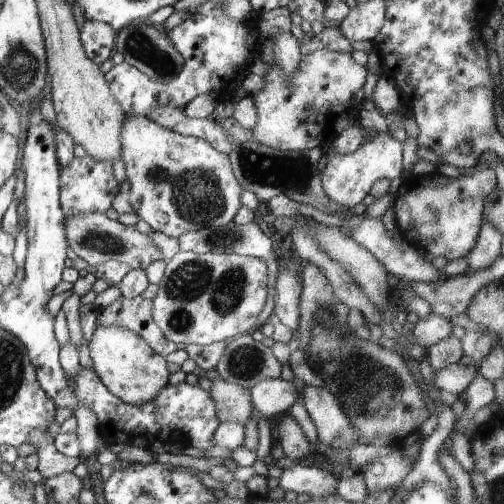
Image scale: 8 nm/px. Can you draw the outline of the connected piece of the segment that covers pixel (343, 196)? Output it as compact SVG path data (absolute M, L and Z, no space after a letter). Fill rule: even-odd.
M375 132L372 139L364 141L356 152L348 155L340 155L335 150L330 148L328 154L325 154L328 157L328 162L321 172L321 183L323 191L331 199L345 207L350 208L350 206L362 202L377 180L393 179L401 176L402 142L386 133Z

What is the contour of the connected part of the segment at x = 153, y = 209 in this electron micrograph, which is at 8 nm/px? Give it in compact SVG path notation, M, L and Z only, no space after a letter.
M126 115L120 138L122 150L119 157L125 162L125 173L130 183L126 197L139 220L148 222L152 230L179 239L185 232L228 224L240 210L243 188L234 176L229 155L214 149L206 140L175 133L152 122L146 115Z

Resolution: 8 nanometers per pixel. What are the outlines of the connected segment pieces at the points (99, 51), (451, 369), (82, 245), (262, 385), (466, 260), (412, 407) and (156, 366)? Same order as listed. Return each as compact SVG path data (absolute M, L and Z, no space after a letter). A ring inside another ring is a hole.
M86 19L80 28L80 38L85 53L98 66L112 56L110 52L115 46L116 35L117 32L102 21Z
M452 363L446 368L434 371L434 382L439 390L462 395L470 383L478 376L477 365Z
M78 213L65 219L65 231L71 256L79 256L90 266L98 266L106 261L126 263L131 269L142 269L154 262L164 259L162 252L145 233L140 233L135 225L124 226L117 220L106 217L105 213Z
M280 377L263 380L249 388L249 391L252 406L267 420L288 414L300 395L292 381Z
M484 217L474 248L461 259L447 262L441 272L451 277L491 267L501 255L503 234Z
M301 263L300 268L300 320L294 338L298 339L299 348L305 352L310 368L320 376L325 387L336 397L339 408L343 408L351 422L356 425L360 443L377 447L399 446L408 434L418 432L422 422L432 414L422 400L417 380L402 356L370 340L358 338L349 329L346 318L351 308L338 300L322 269L314 263Z
M96 325L88 347L92 370L104 386L124 402L139 405L151 401L168 385L170 371L166 358L156 354L141 336L127 328Z

